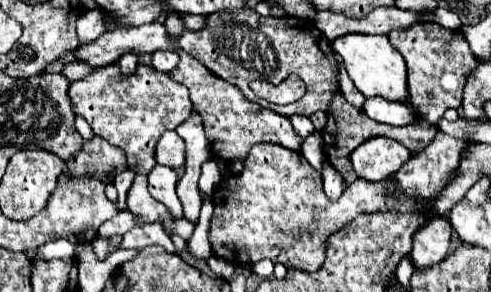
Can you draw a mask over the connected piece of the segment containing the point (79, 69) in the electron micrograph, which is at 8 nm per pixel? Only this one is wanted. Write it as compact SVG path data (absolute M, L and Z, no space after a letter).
M71 62L71 64L65 64L65 68L61 70L61 74L63 74L65 78L69 78L71 82L75 82L75 80L87 76L91 70L93 70L93 68L87 66L87 64L83 64L83 62Z

